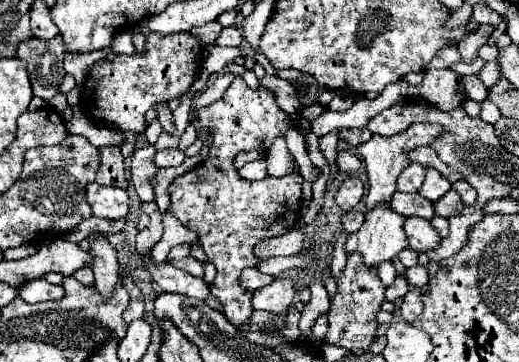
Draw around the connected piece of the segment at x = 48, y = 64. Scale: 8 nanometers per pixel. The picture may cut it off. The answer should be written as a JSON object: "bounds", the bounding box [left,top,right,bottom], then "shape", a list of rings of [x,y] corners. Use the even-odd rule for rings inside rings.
{"bounds":[16,34,64,100],"shape":[[[58,34],[52,40],[32,38],[18,44],[16,56],[26,62],[28,76],[34,88],[34,96],[42,100],[50,100],[60,92],[60,84],[64,78],[64,42]]]}

